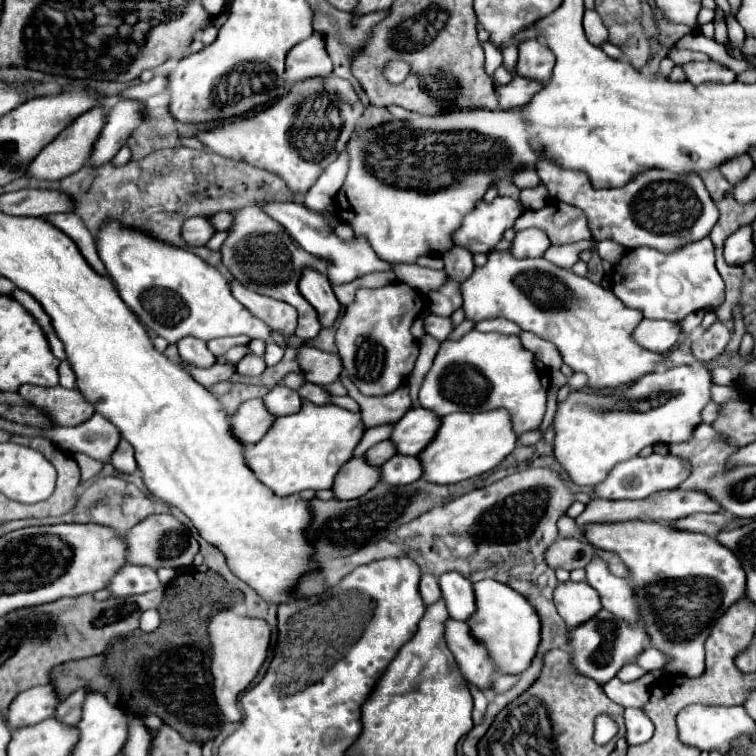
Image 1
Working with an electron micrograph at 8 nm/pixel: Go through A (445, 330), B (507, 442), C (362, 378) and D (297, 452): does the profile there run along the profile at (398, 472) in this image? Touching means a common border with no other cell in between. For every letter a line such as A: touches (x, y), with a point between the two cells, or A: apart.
A: apart
B: touches (420, 464)
C: apart
D: apart

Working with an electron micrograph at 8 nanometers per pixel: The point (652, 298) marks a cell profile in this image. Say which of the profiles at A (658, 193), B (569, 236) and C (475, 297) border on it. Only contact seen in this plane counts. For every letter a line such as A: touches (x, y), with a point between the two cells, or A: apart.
A: touches (667, 252)
B: apart
C: touches (626, 305)

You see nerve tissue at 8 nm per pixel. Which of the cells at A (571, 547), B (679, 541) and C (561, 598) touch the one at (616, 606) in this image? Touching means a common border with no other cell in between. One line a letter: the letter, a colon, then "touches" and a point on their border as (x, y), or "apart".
A: touches (590, 560)
B: touches (634, 595)
C: touches (596, 592)

